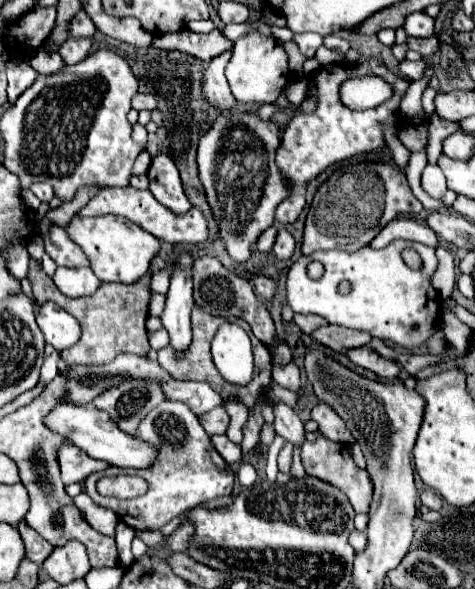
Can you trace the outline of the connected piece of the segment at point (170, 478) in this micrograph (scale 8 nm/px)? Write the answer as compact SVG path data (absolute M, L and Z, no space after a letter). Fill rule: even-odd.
M161 402L139 424L135 436L139 436L141 440L147 440L147 444L155 444L158 456L153 467L145 468L145 470L123 470L123 468L109 466L103 472L93 472L93 476L87 476L85 480L85 492L91 496L91 500L97 506L105 506L117 512L119 520L125 522L127 526L135 530L159 530L167 522L171 522L175 516L179 516L181 512L193 506L233 494L235 472L215 452L215 446L211 444L209 434L203 430L197 416L185 404ZM117 474L143 476L149 482L147 494L135 500L117 500L117 498L99 496L95 490L97 480L103 476L117 476Z

